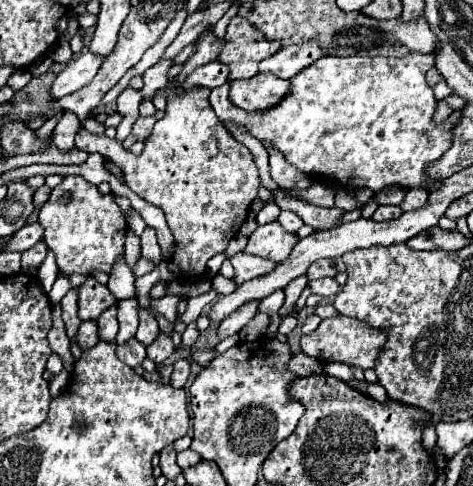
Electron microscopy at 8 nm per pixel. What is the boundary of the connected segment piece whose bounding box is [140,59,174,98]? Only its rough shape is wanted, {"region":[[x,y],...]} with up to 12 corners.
{"region":[[162,59],[142,75],[142,98],[170,83],[172,59]]}

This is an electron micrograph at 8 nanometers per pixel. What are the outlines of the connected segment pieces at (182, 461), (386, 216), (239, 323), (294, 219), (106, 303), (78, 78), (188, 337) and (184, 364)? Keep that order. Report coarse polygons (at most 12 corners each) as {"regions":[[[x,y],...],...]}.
{"regions":[[[192,449],[178,453],[182,469],[192,467],[200,461],[200,455]],[[380,205],[374,221],[392,221],[402,215],[400,207]],[[248,301],[218,327],[222,341],[236,335],[258,313],[260,301]],[[282,211],[278,223],[296,233],[304,223],[292,211]],[[94,277],[78,287],[78,317],[96,321],[116,303]],[[84,53],[54,79],[50,97],[60,99],[88,85],[102,57]],[[196,321],[186,327],[182,335],[182,345],[184,349],[188,345],[196,343],[200,337]],[[186,359],[174,363],[170,385],[182,389],[190,377]]]}

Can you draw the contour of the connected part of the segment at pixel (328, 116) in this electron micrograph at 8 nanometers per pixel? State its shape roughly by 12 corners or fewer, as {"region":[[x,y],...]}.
{"region":[[432,55],[322,57],[248,125],[342,189],[422,187],[452,145]]}

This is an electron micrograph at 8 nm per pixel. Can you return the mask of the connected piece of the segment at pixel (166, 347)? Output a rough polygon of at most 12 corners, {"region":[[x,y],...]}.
{"region":[[160,333],[146,349],[148,359],[160,369],[174,353],[170,337]]}

